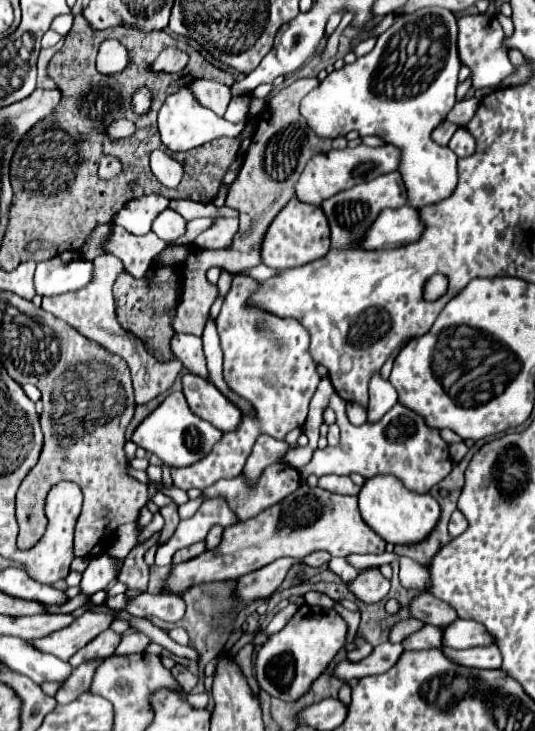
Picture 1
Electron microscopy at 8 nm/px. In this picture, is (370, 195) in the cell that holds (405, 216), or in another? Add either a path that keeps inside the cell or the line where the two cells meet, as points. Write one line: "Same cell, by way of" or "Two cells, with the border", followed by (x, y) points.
Two cells, with the border (357, 247), (358, 242), (364, 237), (365, 231), (375, 222), (381, 211), (384, 211), (386, 208), (396, 209), (406, 204)

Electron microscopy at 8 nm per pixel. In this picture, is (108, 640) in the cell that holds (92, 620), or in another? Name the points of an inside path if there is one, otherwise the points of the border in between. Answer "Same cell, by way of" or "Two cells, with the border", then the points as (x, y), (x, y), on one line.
Two cells, with the border (68, 661), (74, 654), (77, 654), (77, 651), (85, 647), (87, 643), (96, 639), (97, 635), (111, 628)

